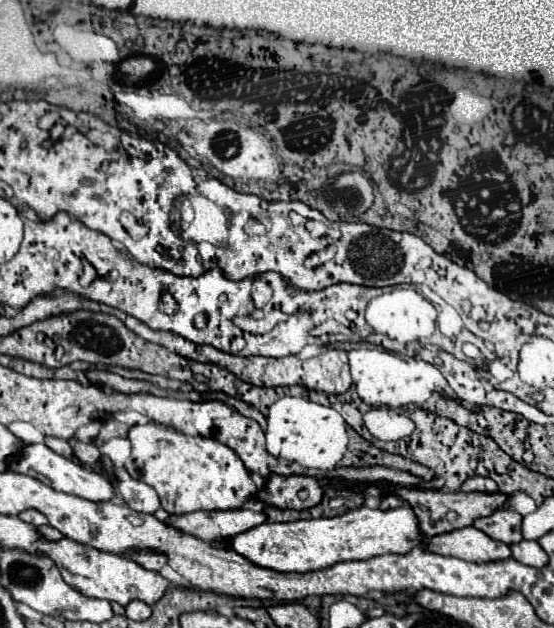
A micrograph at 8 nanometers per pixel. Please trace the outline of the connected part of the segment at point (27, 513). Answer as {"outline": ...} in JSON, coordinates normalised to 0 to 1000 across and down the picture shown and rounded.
{"outline":[[[43,812],[40,818],[32,818],[32,825],[51,831],[51,834],[58,834],[58,838],[65,838],[65,841],[87,831],[87,825],[76,815],[69,815],[69,812]]]}

